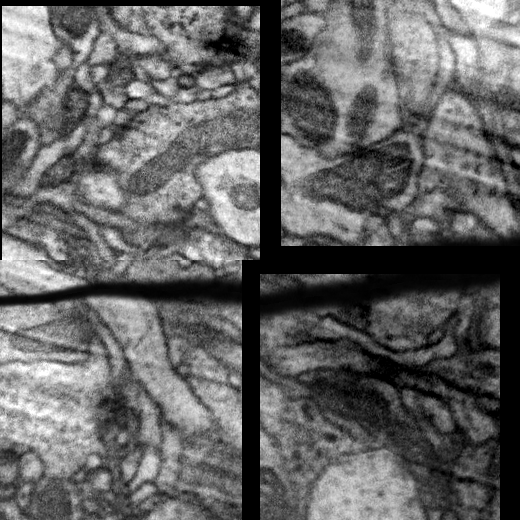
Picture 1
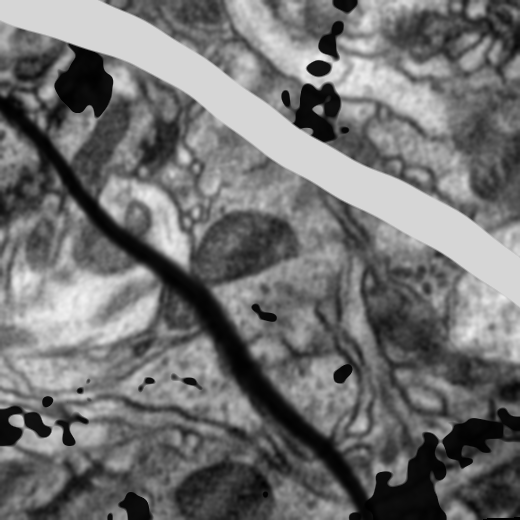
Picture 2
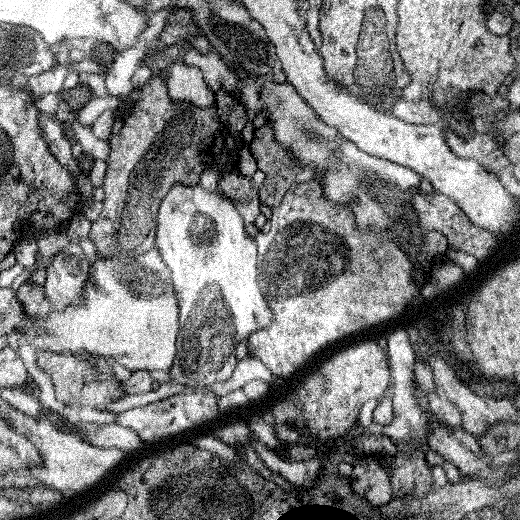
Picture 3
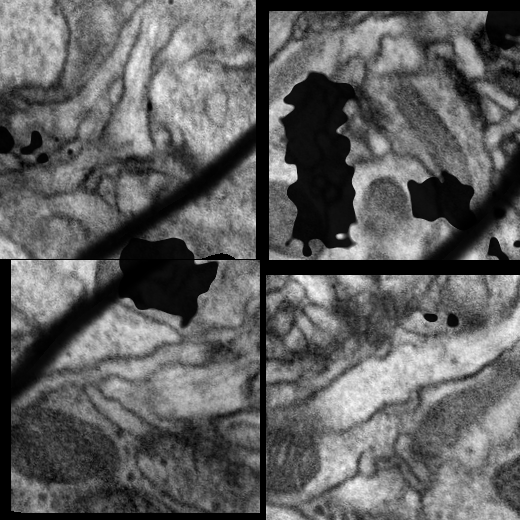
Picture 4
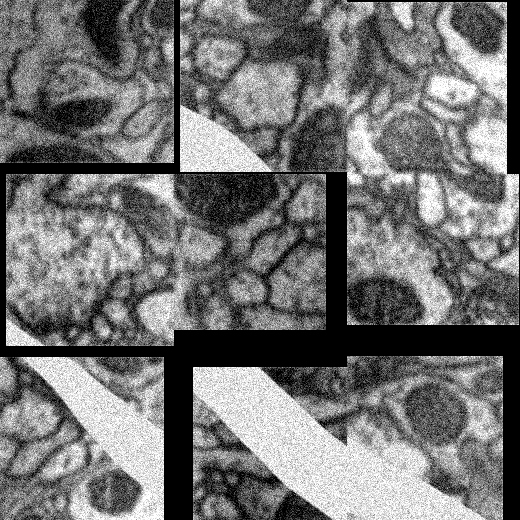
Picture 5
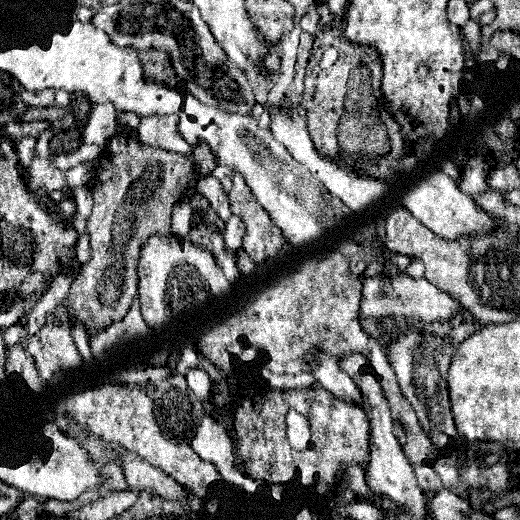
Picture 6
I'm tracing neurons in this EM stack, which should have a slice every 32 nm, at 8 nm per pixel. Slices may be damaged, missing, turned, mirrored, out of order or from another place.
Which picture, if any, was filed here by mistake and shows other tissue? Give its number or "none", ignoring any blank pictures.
5

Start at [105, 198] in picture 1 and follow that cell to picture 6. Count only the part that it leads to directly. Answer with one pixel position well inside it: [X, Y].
[162, 131]

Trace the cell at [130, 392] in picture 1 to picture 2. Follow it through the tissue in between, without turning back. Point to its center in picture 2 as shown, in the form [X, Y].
[438, 67]

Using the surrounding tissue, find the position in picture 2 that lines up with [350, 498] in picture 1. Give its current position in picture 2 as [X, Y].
[489, 297]

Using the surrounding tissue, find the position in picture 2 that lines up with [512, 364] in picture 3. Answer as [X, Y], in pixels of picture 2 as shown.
[494, 350]

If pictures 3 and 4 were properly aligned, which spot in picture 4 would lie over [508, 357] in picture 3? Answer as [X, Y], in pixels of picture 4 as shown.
[29, 62]

